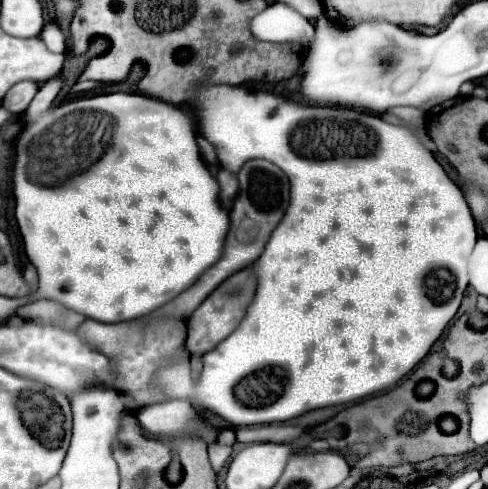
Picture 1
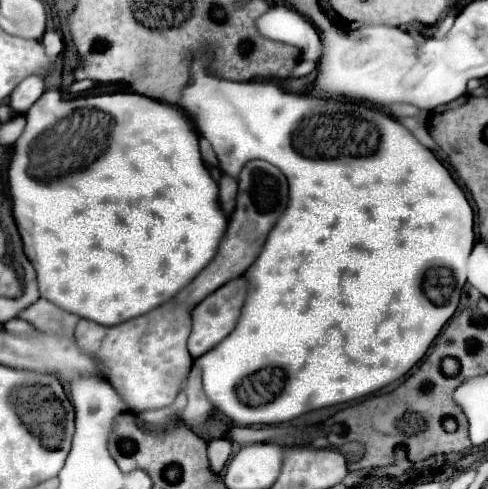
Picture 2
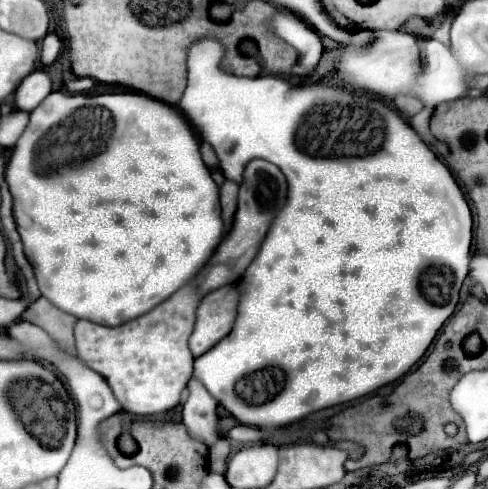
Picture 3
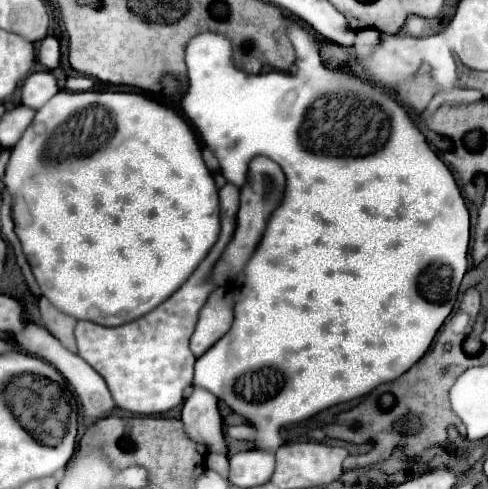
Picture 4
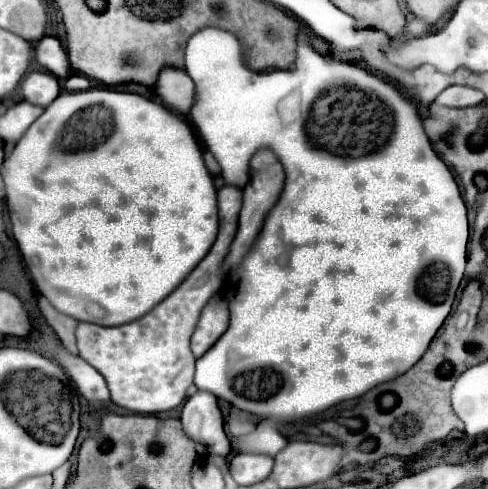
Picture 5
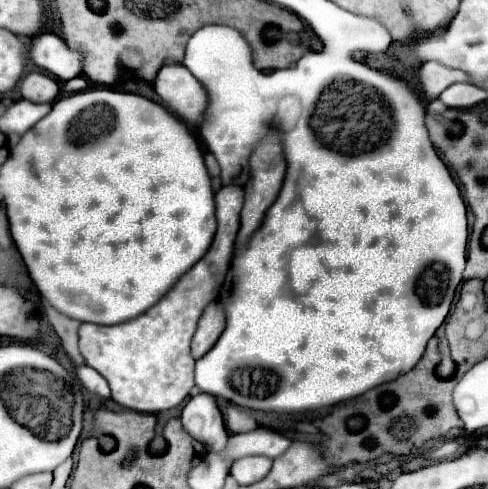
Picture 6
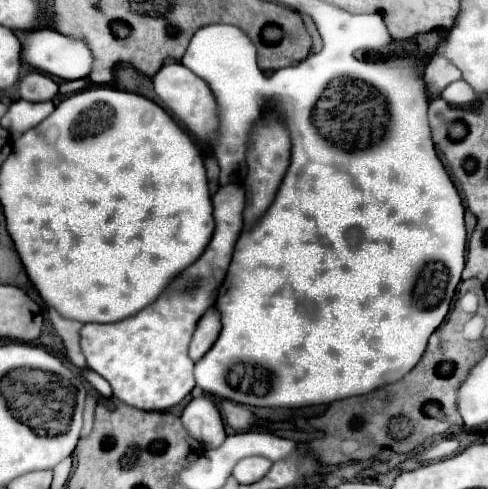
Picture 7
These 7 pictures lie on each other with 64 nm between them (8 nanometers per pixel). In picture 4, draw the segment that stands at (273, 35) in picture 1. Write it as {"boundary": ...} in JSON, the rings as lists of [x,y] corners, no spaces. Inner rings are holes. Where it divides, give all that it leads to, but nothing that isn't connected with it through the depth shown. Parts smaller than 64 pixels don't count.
{"boundary":[[[298,24],[288,26],[288,36],[296,48],[298,56],[298,72],[286,74],[286,72],[266,72],[266,74],[246,74],[238,72],[236,64],[232,64],[232,44],[230,40],[220,36],[196,36],[190,40],[186,48],[186,66],[188,66],[188,92],[182,100],[182,110],[190,118],[190,122],[200,130],[202,140],[206,146],[216,152],[216,158],[220,162],[222,174],[230,184],[238,184],[238,172],[246,172],[248,162],[254,156],[272,156],[286,174],[286,192],[282,204],[272,212],[266,232],[244,266],[244,270],[236,278],[236,298],[234,298],[234,322],[232,328],[226,332],[224,338],[220,338],[204,356],[196,360],[196,372],[194,372],[194,384],[200,388],[206,388],[216,398],[224,400],[234,412],[242,414],[246,420],[250,420],[254,426],[260,424],[274,424],[274,426],[288,426],[302,420],[308,420],[316,416],[318,412],[336,406],[340,402],[348,402],[354,398],[362,398],[368,392],[372,392],[376,386],[384,382],[392,382],[398,376],[402,376],[406,370],[410,370],[430,348],[434,334],[444,324],[448,314],[452,312],[452,306],[456,302],[458,286],[462,282],[462,276],[468,268],[468,242],[470,242],[470,216],[468,208],[464,204],[464,198],[460,194],[460,188],[454,182],[452,172],[446,168],[446,164],[430,150],[426,144],[424,134],[414,126],[408,110],[396,102],[384,88],[362,80],[350,72],[344,70],[330,70],[320,62],[316,40],[310,32],[300,28]]]}

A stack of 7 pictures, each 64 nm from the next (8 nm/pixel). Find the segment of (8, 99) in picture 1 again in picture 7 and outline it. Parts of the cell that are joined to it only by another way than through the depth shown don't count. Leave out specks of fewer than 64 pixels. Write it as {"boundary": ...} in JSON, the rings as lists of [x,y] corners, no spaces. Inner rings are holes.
{"boundary":[[[30,72],[20,80],[22,100],[44,102],[44,100],[52,100],[56,94],[58,94],[58,84],[42,72]]]}

